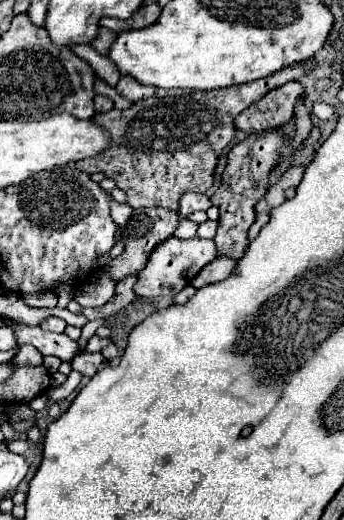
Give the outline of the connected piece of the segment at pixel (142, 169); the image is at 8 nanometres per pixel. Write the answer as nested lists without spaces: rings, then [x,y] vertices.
[[[292,65],[288,69],[282,69],[266,79],[258,79],[254,83],[246,85],[234,85],[226,89],[216,89],[216,91],[192,91],[182,97],[150,97],[146,101],[134,103],[130,109],[112,109],[108,113],[96,113],[92,117],[94,125],[104,129],[110,135],[110,145],[108,149],[100,151],[94,157],[76,161],[74,167],[86,171],[88,175],[102,171],[106,177],[112,177],[118,183],[118,189],[128,193],[128,205],[134,209],[140,207],[168,207],[168,209],[178,209],[178,199],[182,193],[194,191],[194,193],[206,193],[212,187],[212,175],[214,167],[218,163],[218,157],[222,149],[232,141],[234,137],[234,117],[250,107],[254,101],[258,101],[264,93],[270,89],[276,89],[288,81],[296,81],[306,67],[302,65]]]

